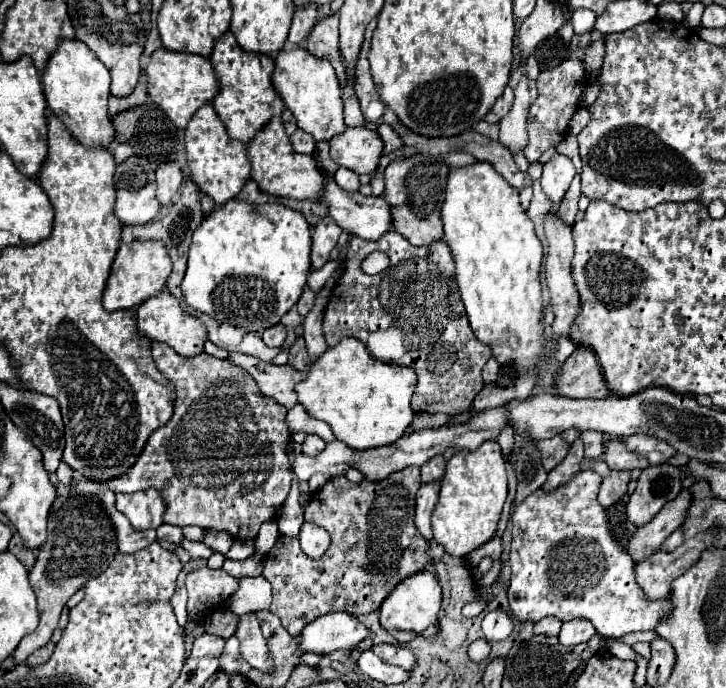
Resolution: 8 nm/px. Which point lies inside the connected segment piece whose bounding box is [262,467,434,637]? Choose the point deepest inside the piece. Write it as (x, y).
(375, 544)

